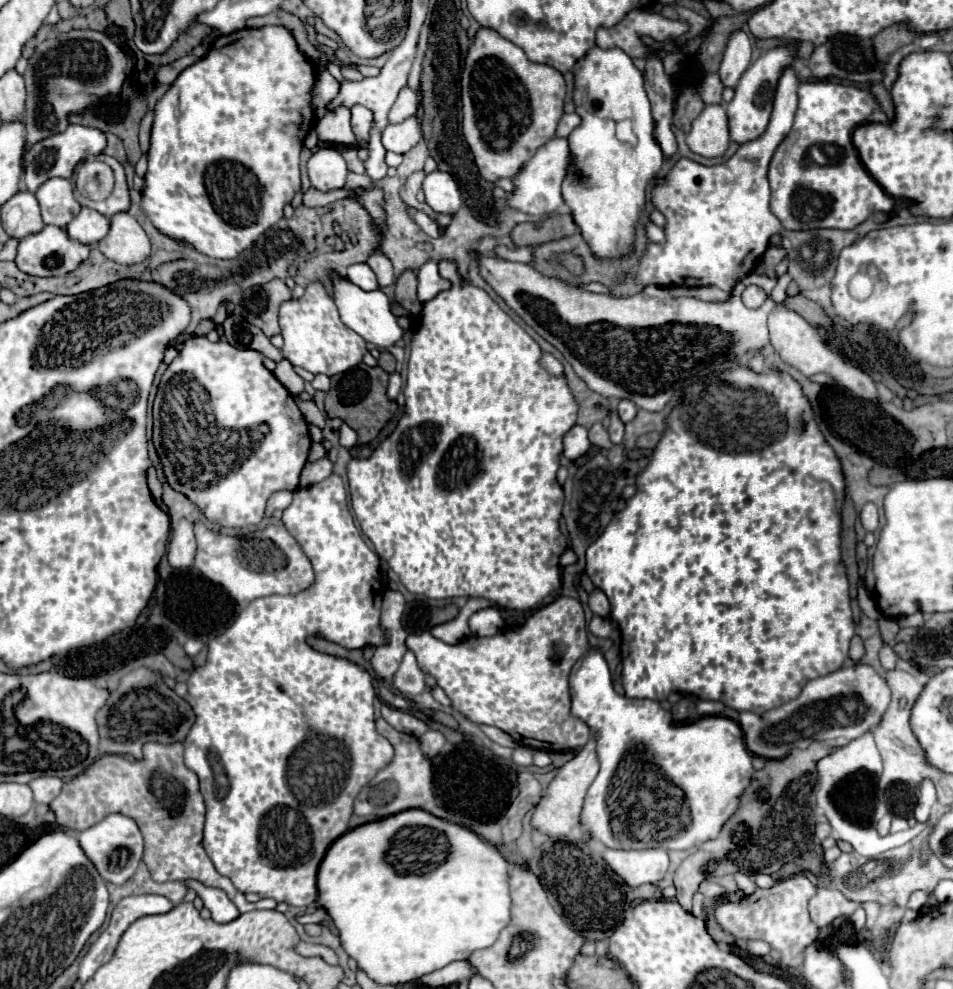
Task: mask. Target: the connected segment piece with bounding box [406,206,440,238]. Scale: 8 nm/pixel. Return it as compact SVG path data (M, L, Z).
M406 206L406 210L408 210L408 214L412 216L412 220L414 220L426 234L430 234L432 238L437 238L439 236L440 227L432 216L428 216L424 210L412 208L412 206Z

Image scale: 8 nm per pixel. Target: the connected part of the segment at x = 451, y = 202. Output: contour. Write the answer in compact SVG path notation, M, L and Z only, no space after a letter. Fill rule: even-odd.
M434 170L426 174L422 190L426 194L426 202L438 214L456 214L462 206L458 184L448 172Z

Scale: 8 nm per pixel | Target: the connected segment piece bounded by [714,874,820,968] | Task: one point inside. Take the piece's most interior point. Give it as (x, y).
(779, 915)

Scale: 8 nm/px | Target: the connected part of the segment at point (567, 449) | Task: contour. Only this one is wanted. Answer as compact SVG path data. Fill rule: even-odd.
M574 426L566 432L564 436L564 456L568 460L576 460L580 456L584 456L590 450L590 442L588 442L588 430L584 426Z

